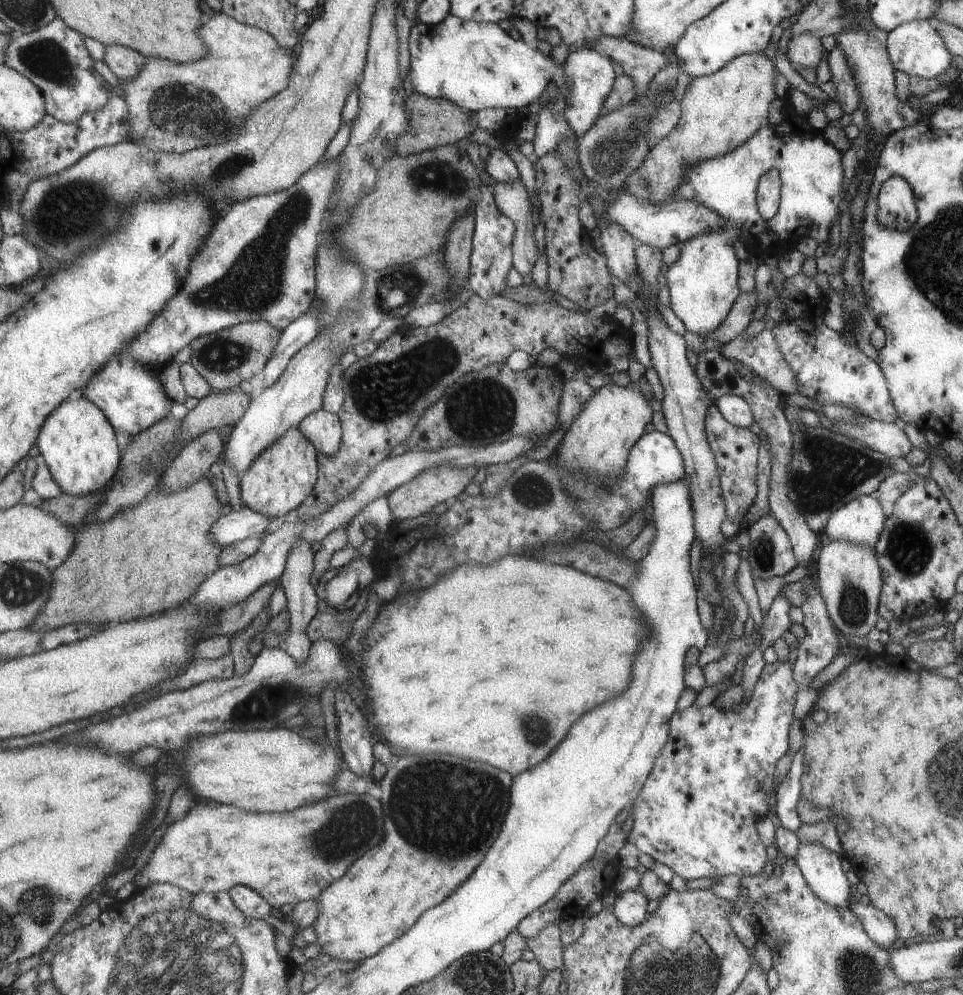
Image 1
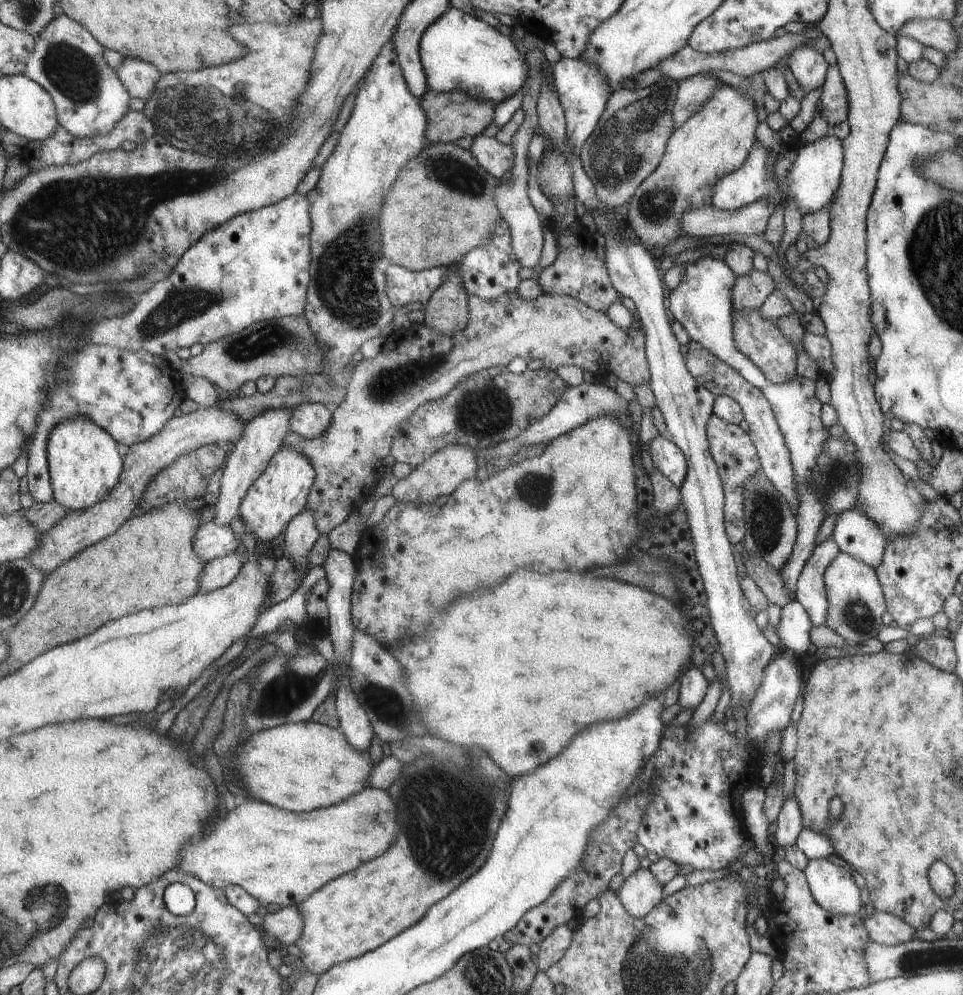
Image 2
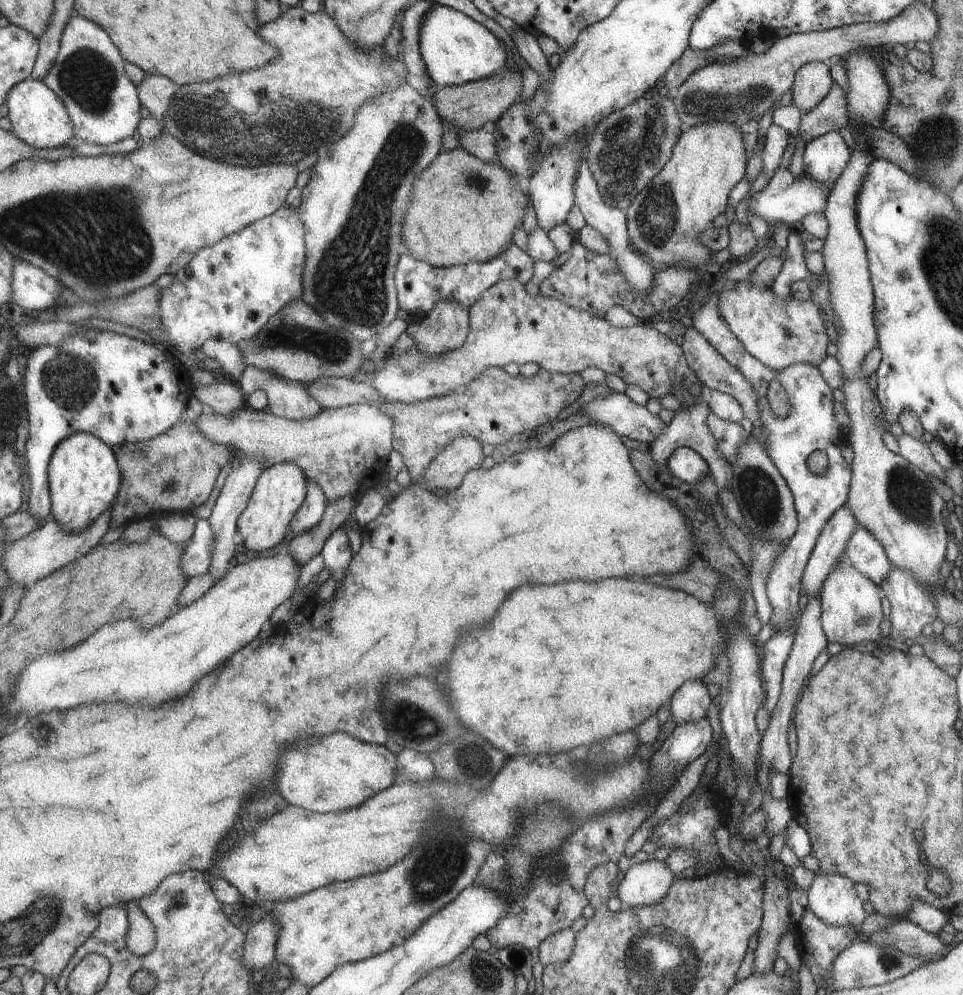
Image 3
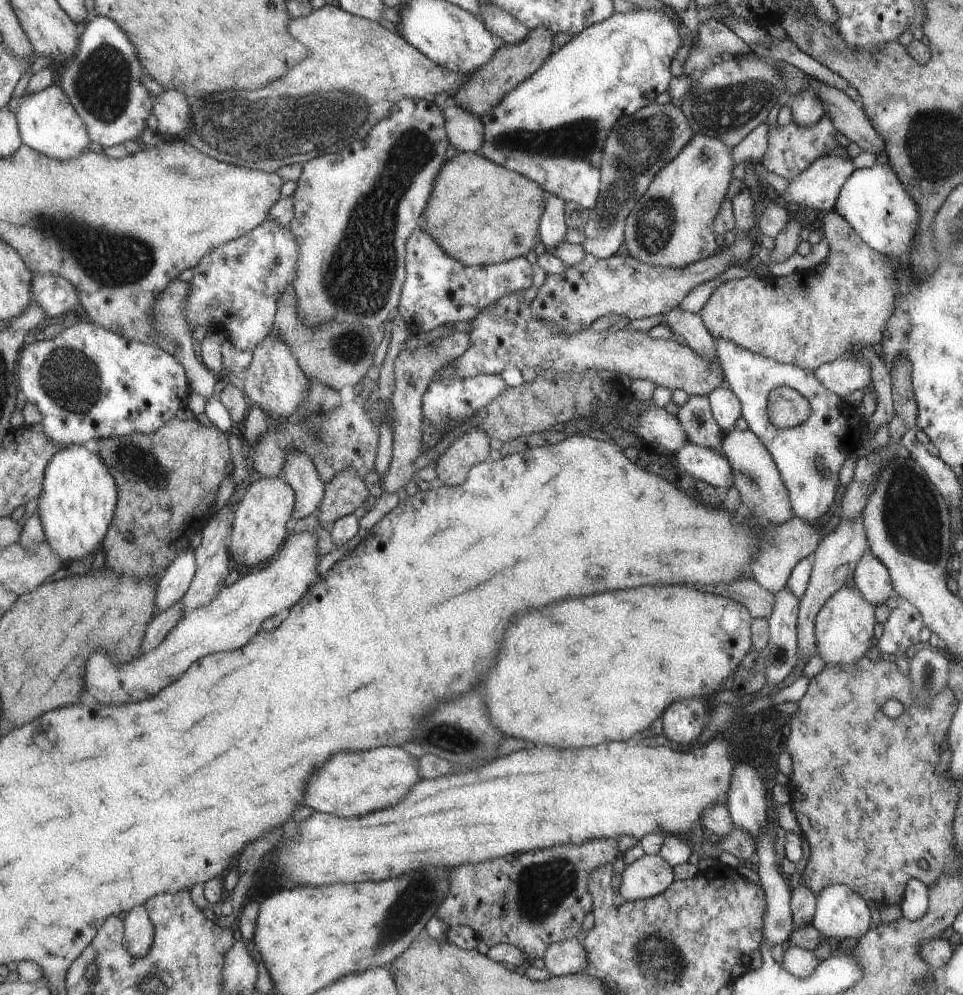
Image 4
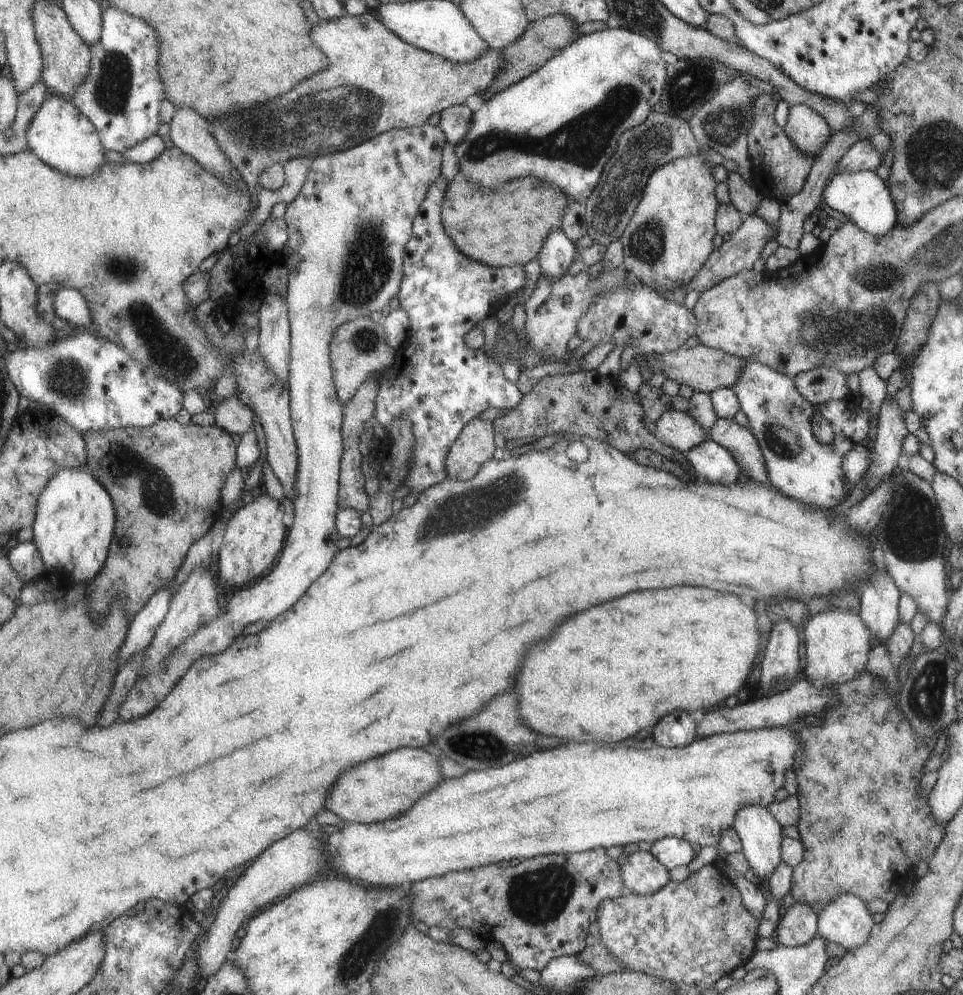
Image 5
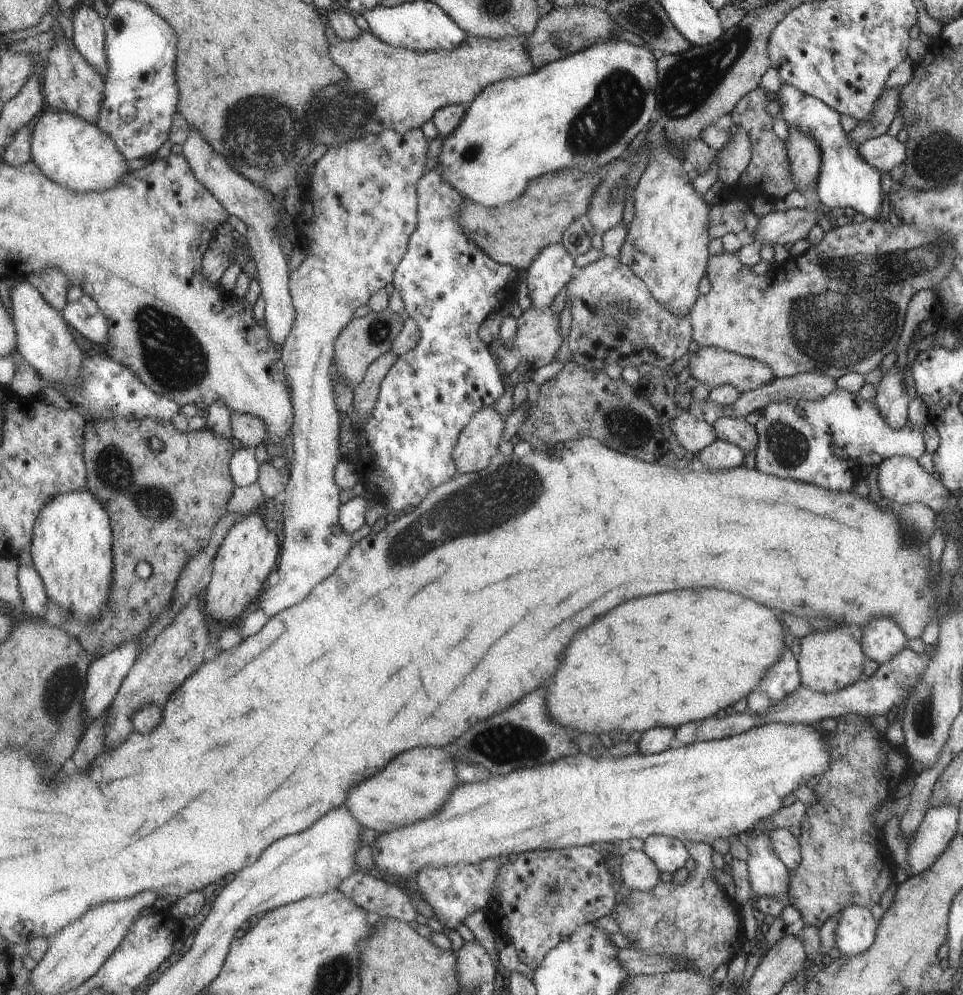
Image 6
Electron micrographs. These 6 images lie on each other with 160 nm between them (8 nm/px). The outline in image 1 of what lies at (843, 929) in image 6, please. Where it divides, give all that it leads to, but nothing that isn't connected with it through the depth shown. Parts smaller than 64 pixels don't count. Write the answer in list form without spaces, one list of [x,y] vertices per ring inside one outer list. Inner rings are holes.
[[[800,843],[793,859],[817,898],[830,907],[847,908],[851,888],[839,866],[837,854],[820,844]]]

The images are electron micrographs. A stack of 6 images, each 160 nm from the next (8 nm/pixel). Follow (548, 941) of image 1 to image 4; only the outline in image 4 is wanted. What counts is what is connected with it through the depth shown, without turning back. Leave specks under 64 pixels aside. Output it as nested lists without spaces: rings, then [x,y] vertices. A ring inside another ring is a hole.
[[[570,938],[549,946],[543,958],[544,968],[553,975],[584,972],[588,968],[586,950],[579,939]]]

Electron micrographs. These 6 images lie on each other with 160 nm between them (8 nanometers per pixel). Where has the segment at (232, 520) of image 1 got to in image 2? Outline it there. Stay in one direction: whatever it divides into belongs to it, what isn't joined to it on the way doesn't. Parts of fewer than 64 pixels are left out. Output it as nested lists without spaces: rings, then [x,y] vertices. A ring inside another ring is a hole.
[[[209,521],[199,524],[196,528],[192,547],[196,555],[206,563],[235,552],[237,540],[229,527]]]

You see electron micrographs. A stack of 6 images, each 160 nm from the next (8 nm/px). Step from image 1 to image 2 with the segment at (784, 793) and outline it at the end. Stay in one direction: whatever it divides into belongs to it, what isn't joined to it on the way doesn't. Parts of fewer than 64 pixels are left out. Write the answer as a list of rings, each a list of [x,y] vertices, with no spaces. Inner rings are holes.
[[[793,796],[782,805],[772,831],[775,842],[784,849],[786,846],[796,842],[797,835],[802,829],[802,818],[800,815],[798,800]]]

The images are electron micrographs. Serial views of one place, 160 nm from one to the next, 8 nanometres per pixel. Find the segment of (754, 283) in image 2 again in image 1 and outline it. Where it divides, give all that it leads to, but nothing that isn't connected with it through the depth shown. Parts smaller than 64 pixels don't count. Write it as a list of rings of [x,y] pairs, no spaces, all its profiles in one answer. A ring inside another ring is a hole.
[[[751,289],[747,292],[740,292],[736,300],[733,301],[728,316],[724,318],[724,322],[715,331],[706,335],[698,335],[686,330],[682,337],[687,348],[695,354],[705,352],[719,348],[743,333],[745,327],[752,320],[751,314],[758,304],[756,299],[758,291],[759,289]]]

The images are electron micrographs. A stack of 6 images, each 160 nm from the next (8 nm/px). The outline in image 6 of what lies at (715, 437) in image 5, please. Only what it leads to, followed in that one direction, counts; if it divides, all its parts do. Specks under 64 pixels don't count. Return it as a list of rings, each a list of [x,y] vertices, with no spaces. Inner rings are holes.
[[[719,417],[715,419],[713,427],[716,438],[738,446],[744,454],[756,447],[756,427],[750,425],[743,417]]]

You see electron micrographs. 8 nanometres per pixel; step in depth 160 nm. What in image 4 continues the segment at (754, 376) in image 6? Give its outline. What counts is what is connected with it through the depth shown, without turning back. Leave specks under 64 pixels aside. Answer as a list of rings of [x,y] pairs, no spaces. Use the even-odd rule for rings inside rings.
[[[507,293],[491,305],[483,307],[473,318],[470,345],[453,360],[451,370],[457,377],[474,377],[480,374],[500,373],[511,366],[525,369],[547,370],[558,373],[581,373],[589,369],[624,374],[630,379],[642,378],[675,390],[683,390],[688,396],[707,396],[726,382],[719,360],[707,360],[687,345],[669,339],[653,340],[647,332],[617,330],[604,336],[591,328],[565,335],[554,333],[552,327],[532,317],[532,309],[523,302],[523,294]]]

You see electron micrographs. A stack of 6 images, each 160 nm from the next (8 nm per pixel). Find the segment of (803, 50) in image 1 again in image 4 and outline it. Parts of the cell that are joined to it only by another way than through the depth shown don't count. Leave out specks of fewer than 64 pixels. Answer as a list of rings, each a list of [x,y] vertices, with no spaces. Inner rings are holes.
[[[807,88],[801,89],[791,96],[789,101],[793,124],[802,127],[813,126],[823,115],[824,110],[814,92]]]

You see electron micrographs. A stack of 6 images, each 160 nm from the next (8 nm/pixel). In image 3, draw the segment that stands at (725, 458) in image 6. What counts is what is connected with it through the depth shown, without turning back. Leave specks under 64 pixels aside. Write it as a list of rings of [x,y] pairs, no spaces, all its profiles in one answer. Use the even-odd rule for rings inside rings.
[[[677,447],[666,460],[666,466],[673,476],[687,484],[698,483],[711,474],[704,458],[689,447]]]

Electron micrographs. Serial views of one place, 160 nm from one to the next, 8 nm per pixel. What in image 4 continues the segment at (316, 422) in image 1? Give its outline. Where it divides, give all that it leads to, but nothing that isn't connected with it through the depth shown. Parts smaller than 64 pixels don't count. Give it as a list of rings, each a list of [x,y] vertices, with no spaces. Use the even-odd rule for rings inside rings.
[[[267,333],[264,340],[252,350],[252,359],[240,375],[243,392],[249,403],[258,404],[271,420],[285,420],[305,400],[309,378],[298,365],[293,350],[277,333]]]

